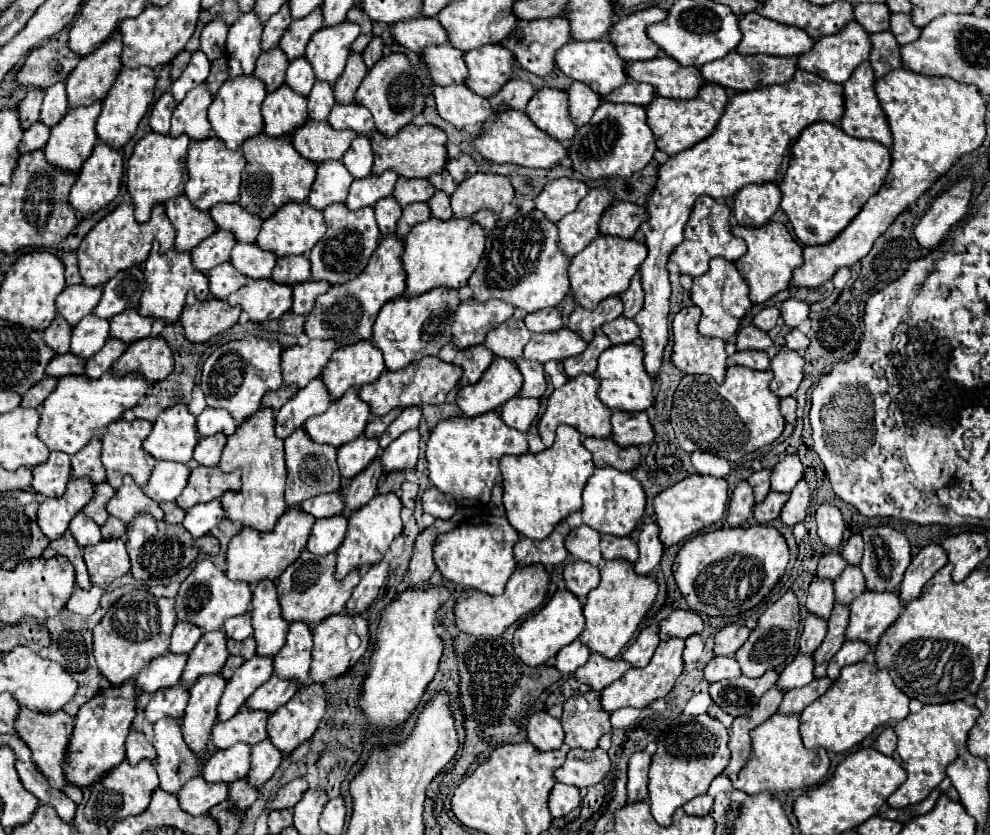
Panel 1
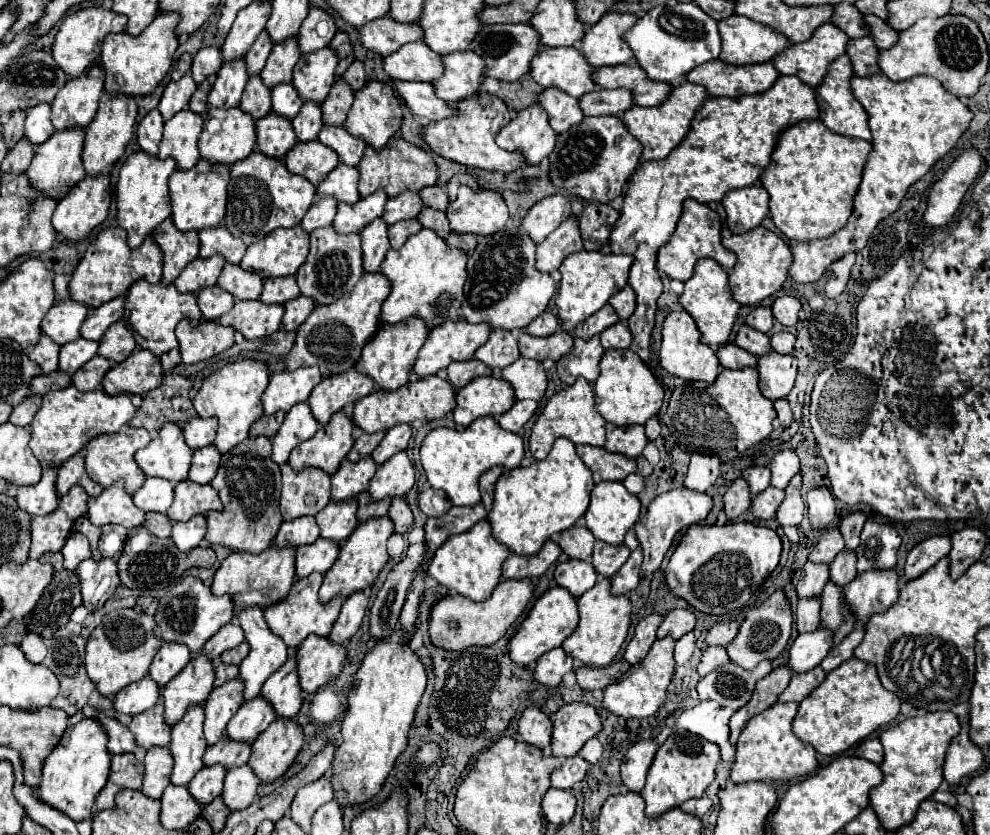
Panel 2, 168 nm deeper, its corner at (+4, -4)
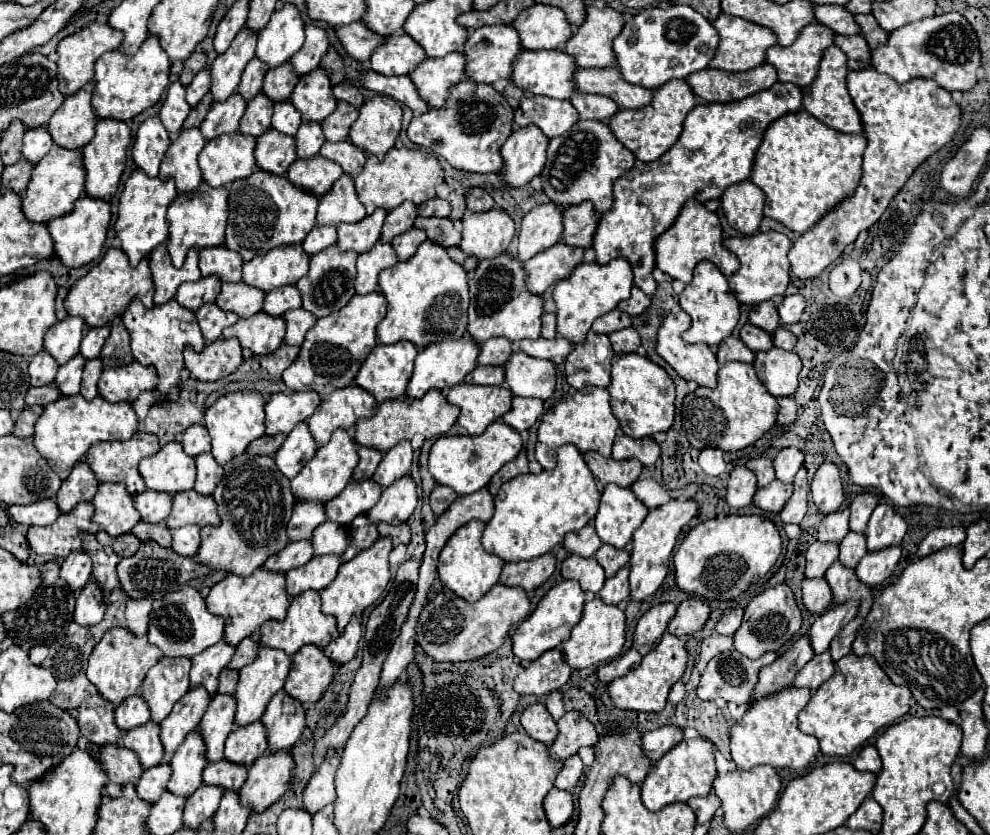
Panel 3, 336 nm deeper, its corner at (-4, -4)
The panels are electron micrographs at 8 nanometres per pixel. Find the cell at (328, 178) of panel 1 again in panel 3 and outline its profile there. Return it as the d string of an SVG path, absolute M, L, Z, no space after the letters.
M315 225L309 235L303 241L303 249L309 255L315 255L319 251L323 251L327 245L337 241L337 227L335 225Z

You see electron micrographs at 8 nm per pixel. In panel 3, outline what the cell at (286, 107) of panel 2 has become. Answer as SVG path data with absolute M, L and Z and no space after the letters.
M281 101L275 103L275 113L273 113L273 127L281 133L287 135L295 135L297 129L301 125L301 115L295 109L295 105L291 105L289 101Z

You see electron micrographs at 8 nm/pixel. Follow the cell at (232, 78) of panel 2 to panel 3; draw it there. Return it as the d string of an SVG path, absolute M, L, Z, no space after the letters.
M231 93L231 97L225 101L213 101L207 117L201 123L203 137L209 141L223 133L237 131L239 119L245 113L245 105L247 101L239 97L239 93Z

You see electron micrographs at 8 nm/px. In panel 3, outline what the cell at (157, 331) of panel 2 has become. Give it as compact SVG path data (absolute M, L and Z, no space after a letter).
M135 297L129 303L129 307L125 309L125 313L121 315L121 321L131 335L131 349L133 349L135 361L139 361L141 365L153 365L157 369L157 375L159 375L157 391L161 393L159 403L165 401L171 387L181 385L179 373L183 369L183 347L193 345L195 351L205 347L205 337L199 329L195 311L183 309L175 299L171 299L163 305L153 305L151 309L147 309L141 303L141 299Z

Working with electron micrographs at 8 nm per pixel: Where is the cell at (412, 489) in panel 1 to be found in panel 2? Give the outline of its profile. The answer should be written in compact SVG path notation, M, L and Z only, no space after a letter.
M393 499L387 517L393 521L395 533L407 533L409 527L413 525L413 513L405 499Z

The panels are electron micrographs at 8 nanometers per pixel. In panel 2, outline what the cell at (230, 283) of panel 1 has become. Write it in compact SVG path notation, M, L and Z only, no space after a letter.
M213 285L209 289L201 289L197 293L197 305L199 305L205 321L217 321L223 313L231 311L233 303L235 303L233 297L229 293L225 293L223 289L219 289L217 285Z

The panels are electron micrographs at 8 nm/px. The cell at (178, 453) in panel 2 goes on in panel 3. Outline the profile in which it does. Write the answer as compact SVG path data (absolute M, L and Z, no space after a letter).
M169 441L157 453L143 457L139 473L147 489L155 491L187 491L195 485L195 459L183 451L179 441Z

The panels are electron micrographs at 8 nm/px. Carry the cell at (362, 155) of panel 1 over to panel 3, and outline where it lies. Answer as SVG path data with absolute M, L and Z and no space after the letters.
M341 175L333 187L319 199L319 225L339 225L339 223L355 223L365 217L363 203L357 199L353 177Z

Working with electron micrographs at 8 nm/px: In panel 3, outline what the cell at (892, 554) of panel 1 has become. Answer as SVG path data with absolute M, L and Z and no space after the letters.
M877 505L867 527L867 551L883 551L887 547L901 545L907 533L905 519L891 505Z

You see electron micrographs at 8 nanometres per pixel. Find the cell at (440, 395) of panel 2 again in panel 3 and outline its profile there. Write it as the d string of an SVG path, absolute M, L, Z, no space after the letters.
M429 389L421 399L409 399L409 397L401 397L401 399L391 399L391 401L383 401L375 415L369 419L359 419L355 425L355 441L371 447L371 449L379 449L379 451L387 451L393 445L397 445L403 439L413 439L415 433L421 433L423 437L437 437L437 435L445 435L453 423L459 417L459 407L451 405L443 393L439 389Z

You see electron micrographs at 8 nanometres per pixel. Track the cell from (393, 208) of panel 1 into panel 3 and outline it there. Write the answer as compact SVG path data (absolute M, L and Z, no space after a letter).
M377 241L367 253L361 253L357 259L357 279L355 293L371 293L377 291L377 277L383 269L397 263L397 253L391 243Z

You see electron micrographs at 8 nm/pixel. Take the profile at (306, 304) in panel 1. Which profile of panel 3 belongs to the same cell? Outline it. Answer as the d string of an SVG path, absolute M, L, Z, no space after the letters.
M291 309L283 315L285 323L287 323L287 335L285 335L285 343L287 345L301 345L305 339L305 333L315 325L317 317L313 313L307 313L305 309Z

